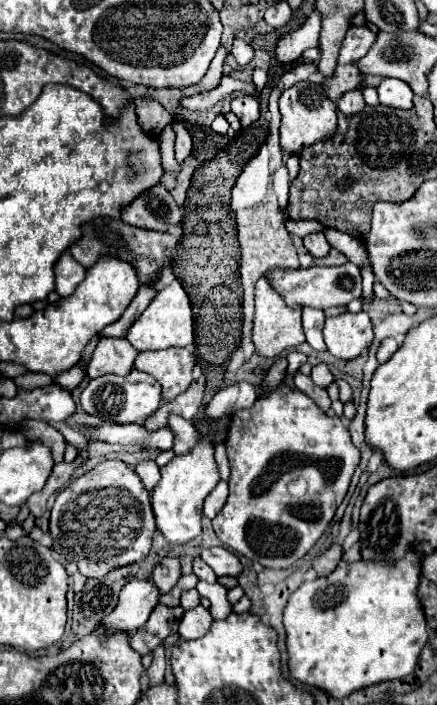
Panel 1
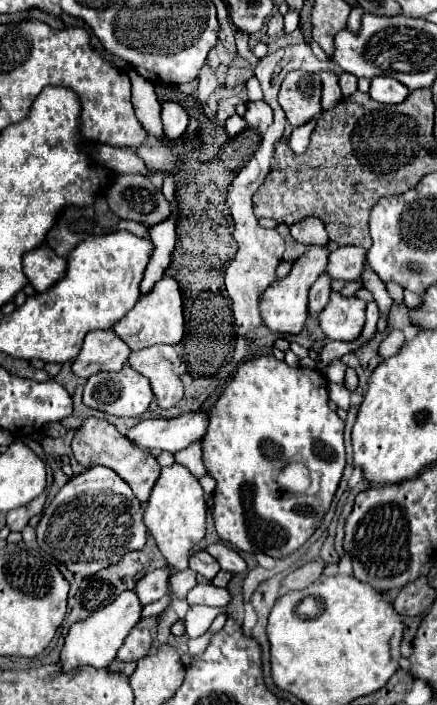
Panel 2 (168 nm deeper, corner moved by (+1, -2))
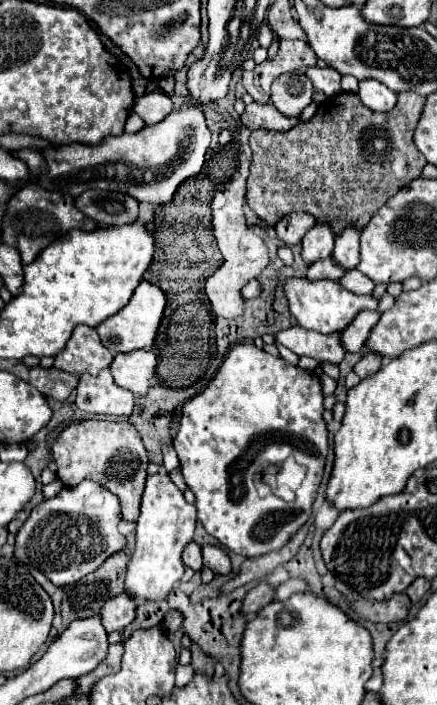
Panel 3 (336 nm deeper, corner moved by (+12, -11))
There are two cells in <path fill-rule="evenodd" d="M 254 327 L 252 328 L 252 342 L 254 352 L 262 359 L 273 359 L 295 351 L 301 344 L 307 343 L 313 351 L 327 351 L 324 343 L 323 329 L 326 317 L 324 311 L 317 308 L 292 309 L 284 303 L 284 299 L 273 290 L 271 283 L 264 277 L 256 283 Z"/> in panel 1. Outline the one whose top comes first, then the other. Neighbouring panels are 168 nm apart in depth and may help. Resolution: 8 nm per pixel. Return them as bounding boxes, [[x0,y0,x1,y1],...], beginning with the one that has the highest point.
[[252,277,306,359],[301,308,327,351]]

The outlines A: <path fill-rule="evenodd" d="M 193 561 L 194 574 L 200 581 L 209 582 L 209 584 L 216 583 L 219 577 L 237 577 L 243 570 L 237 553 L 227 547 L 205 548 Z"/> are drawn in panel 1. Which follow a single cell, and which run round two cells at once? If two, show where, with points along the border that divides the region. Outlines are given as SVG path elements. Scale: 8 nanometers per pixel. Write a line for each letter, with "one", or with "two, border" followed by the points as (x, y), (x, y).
A: two, border (198, 557), (209, 567), (219, 576)

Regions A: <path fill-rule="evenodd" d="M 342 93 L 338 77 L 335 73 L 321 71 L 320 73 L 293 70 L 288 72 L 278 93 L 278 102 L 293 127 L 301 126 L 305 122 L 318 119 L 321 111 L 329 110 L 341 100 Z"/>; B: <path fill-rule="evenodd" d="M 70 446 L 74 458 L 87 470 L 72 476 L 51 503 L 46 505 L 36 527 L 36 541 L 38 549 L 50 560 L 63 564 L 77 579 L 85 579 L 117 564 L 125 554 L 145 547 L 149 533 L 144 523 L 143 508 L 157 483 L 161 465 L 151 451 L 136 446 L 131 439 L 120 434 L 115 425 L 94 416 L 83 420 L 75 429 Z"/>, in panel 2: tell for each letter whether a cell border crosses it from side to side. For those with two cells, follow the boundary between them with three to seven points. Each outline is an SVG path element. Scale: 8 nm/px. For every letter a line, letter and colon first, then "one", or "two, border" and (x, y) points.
A: two, border (320, 73), (321, 92), (319, 101), (322, 110)
B: two, border (87, 469), (99, 464), (110, 467), (130, 487), (134, 496), (144, 506)

